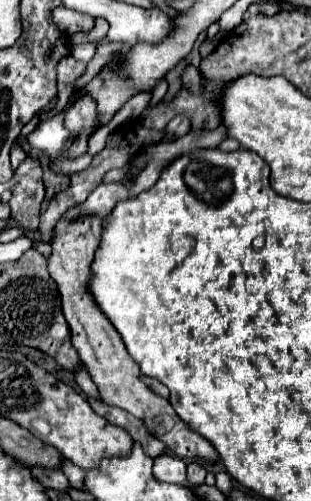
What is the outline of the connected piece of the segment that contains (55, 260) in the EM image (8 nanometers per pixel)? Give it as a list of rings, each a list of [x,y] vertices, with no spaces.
[[[63,217],[55,225],[55,239],[51,243],[53,255],[49,261],[49,273],[53,281],[57,283],[57,289],[61,293],[61,305],[63,315],[69,323],[73,347],[79,353],[79,359],[87,367],[93,383],[99,389],[99,395],[105,403],[115,405],[119,409],[129,411],[131,415],[145,421],[145,427],[153,437],[163,441],[177,457],[181,459],[203,459],[203,461],[215,461],[217,453],[213,445],[201,437],[197,431],[189,429],[187,423],[181,421],[181,417],[173,411],[171,403],[159,395],[155,395],[147,385],[141,383],[139,367],[135,361],[131,361],[125,343],[121,341],[117,329],[113,323],[101,313],[99,305],[95,303],[91,291],[89,291],[89,279],[91,279],[91,263],[95,257],[95,251],[101,243],[103,233],[103,219],[99,217],[83,217],[77,221],[65,221]]]

